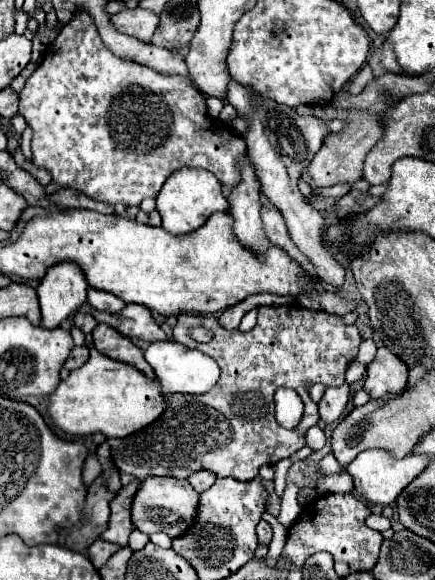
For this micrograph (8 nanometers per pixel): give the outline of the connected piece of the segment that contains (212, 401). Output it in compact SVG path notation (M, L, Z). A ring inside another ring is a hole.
M269 305L259 307L257 325L251 331L239 331L239 329L225 329L219 325L219 321L211 315L189 315L183 313L177 317L177 325L173 327L173 339L189 349L203 351L205 355L213 357L217 365L221 367L221 377L215 383L215 387L203 395L167 395L165 397L165 411L163 415L141 429L139 433L125 437L125 439L111 439L111 457L115 467L121 473L131 473L139 479L145 479L147 475L159 475L159 477L177 477L187 479L193 471L207 469L215 473L217 477L233 477L237 481L253 481L259 473L259 467L263 465L275 465L277 461L293 455L305 445L303 431L307 431L311 425L317 425L317 405L309 399L309 387L315 383L337 387L345 383L345 371L347 367L357 359L361 335L355 325L343 325L341 317L329 315L325 311L311 311L299 305ZM193 327L205 327L213 333L213 339L209 343L199 343L189 335L189 329ZM279 387L289 387L297 391L297 395L303 399L305 411L303 419L313 419L313 423L301 423L299 429L283 429L275 421L275 403L273 395Z

